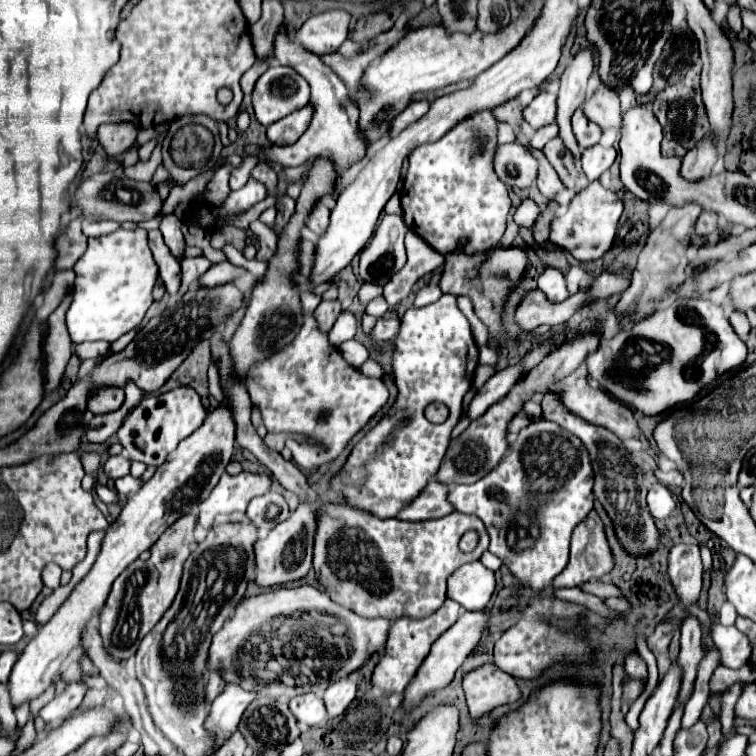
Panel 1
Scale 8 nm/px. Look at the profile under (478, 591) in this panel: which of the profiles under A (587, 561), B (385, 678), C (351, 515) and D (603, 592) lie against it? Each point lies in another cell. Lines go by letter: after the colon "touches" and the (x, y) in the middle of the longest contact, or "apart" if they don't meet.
A: apart
B: touches (455, 601)
C: touches (454, 571)
D: apart

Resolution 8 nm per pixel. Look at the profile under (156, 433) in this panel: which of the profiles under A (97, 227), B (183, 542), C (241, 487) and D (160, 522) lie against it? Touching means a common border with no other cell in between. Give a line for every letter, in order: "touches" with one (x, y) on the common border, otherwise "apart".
A: apart
B: apart
C: apart
D: touches (183, 439)

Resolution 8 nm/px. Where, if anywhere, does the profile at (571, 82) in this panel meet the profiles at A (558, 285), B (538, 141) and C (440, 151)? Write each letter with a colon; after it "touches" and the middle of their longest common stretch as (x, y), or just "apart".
A: apart
B: touches (557, 127)
C: apart

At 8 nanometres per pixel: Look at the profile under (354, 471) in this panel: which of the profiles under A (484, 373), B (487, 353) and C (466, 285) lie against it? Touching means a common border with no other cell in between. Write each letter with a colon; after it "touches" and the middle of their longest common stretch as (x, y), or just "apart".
A: touches (473, 375)
B: touches (478, 355)
C: touches (450, 293)

